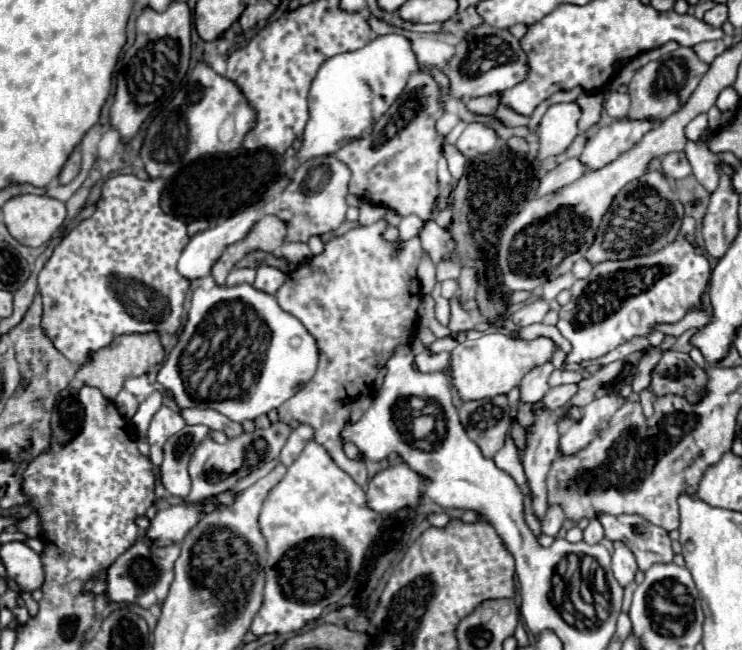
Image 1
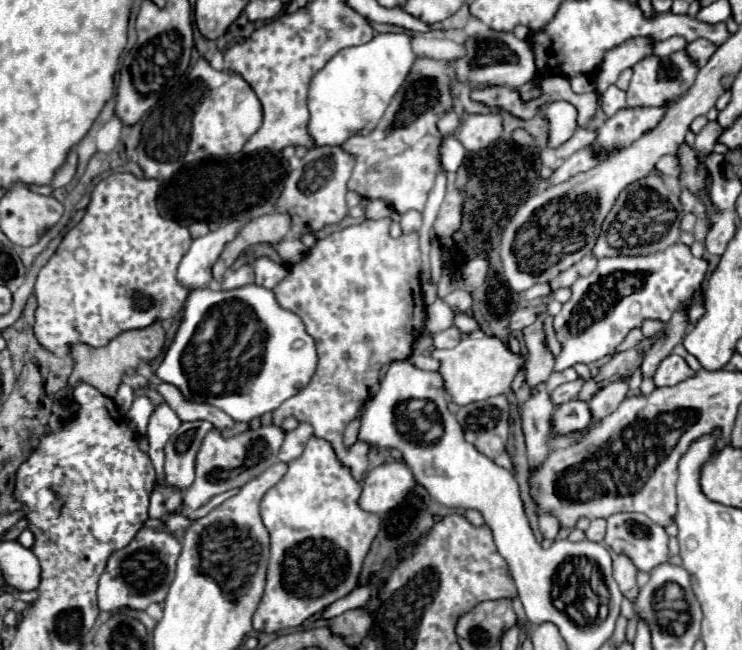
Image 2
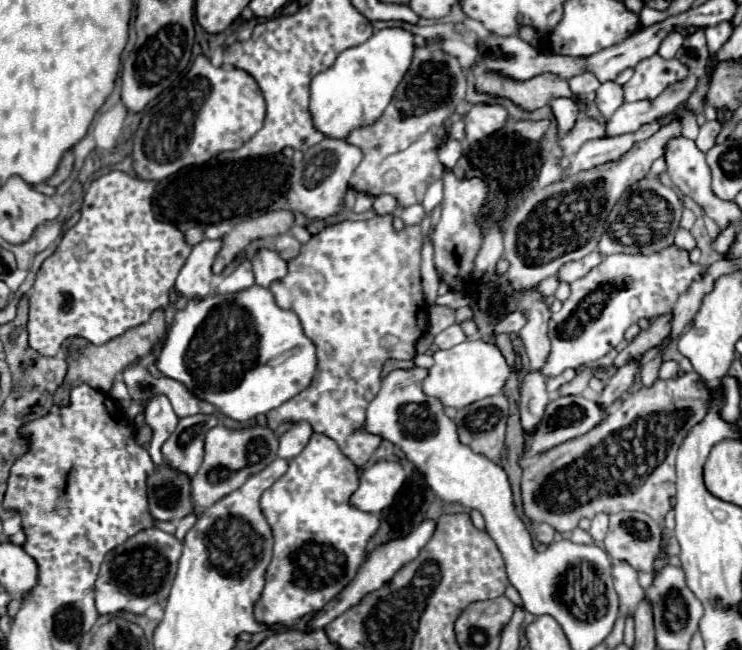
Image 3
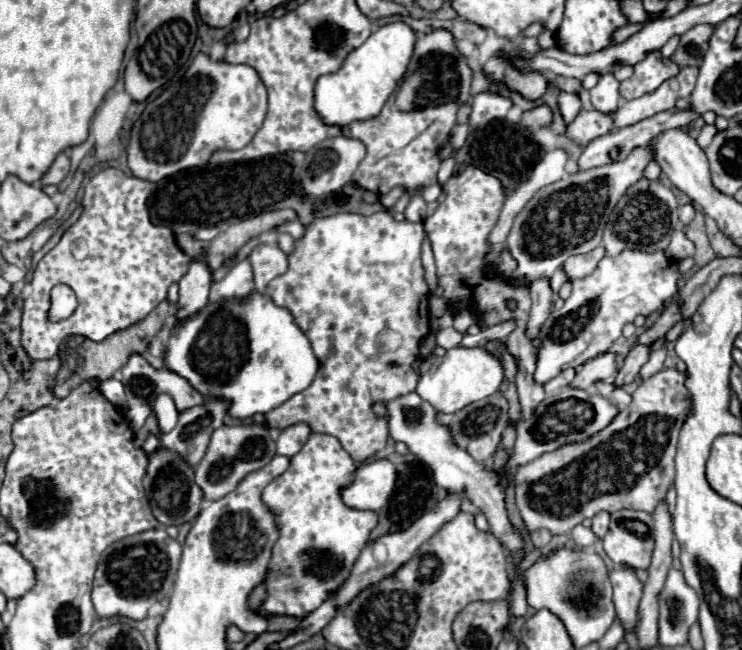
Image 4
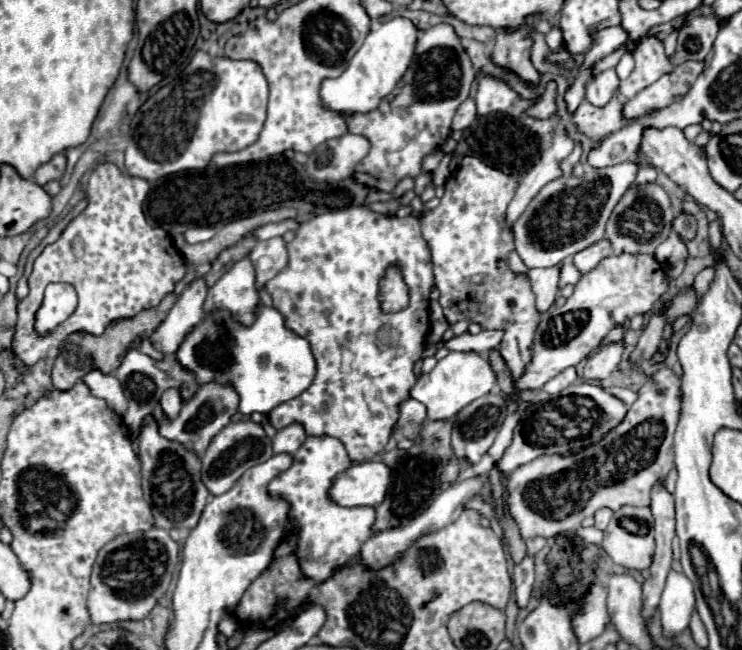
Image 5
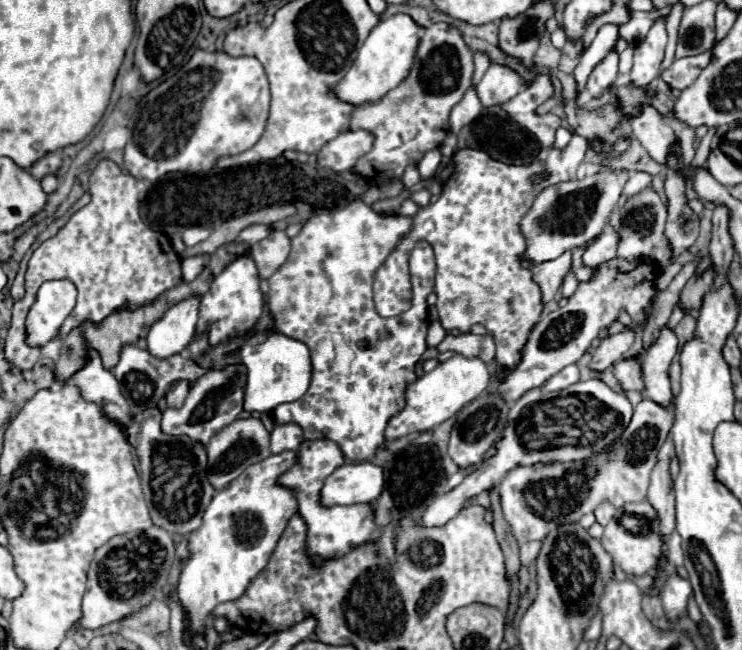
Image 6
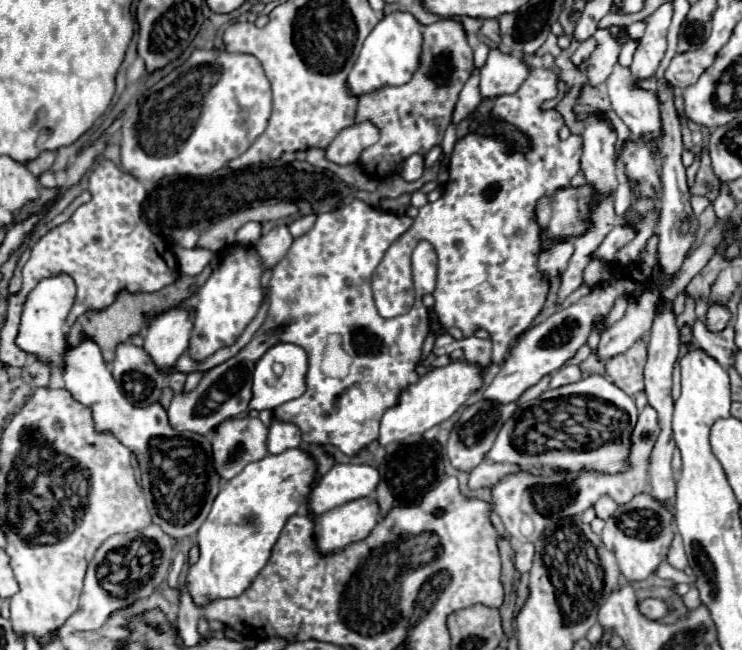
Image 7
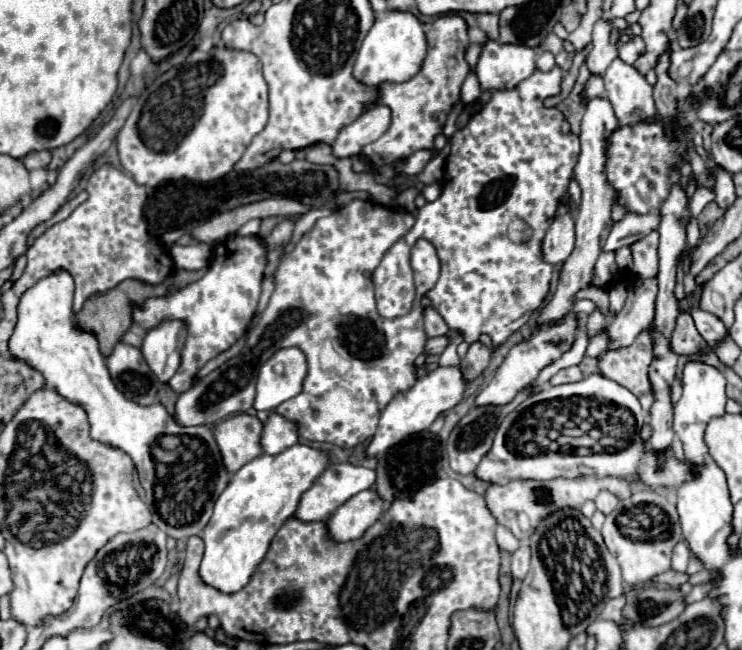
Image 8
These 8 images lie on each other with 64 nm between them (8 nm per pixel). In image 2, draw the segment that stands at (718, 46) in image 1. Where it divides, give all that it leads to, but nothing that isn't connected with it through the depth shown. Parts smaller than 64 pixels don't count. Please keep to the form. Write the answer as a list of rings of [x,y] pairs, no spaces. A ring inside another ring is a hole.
[[[700,38],[700,40],[694,40],[692,44],[686,44],[686,52],[688,52],[688,56],[692,58],[692,62],[694,62],[698,68],[702,68],[702,66],[710,60],[710,56],[716,52],[716,46],[710,44],[708,40]]]

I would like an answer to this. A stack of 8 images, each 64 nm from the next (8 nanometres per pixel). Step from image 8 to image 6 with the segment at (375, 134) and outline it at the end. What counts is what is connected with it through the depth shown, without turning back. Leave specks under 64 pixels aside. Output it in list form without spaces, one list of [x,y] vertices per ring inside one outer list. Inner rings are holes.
[[[362,128],[342,132],[318,152],[318,168],[330,168],[334,172],[352,170],[358,158],[362,158],[372,144],[372,132],[364,132]]]

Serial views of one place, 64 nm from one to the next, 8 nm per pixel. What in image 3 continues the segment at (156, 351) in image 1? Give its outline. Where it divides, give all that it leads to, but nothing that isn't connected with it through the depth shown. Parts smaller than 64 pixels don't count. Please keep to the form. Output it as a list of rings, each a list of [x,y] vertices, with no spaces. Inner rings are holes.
[[[156,310],[152,312],[150,320],[130,328],[128,332],[124,332],[122,336],[116,336],[116,340],[108,340],[108,344],[96,346],[96,344],[88,344],[88,340],[80,340],[80,338],[68,338],[62,348],[66,352],[66,362],[68,362],[68,372],[64,376],[64,386],[74,386],[74,384],[90,384],[92,388],[98,388],[100,392],[108,392],[116,374],[122,372],[124,368],[128,368],[130,364],[134,364],[138,358],[146,356],[162,338],[166,336],[166,322],[164,322],[164,310]]]

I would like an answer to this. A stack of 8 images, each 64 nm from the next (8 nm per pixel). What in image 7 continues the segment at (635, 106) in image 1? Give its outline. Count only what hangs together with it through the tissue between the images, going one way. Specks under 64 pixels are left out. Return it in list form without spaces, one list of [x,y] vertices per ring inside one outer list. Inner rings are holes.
[[[672,2],[662,4],[654,14],[646,16],[646,32],[640,38],[640,46],[634,54],[634,62],[630,66],[632,74],[640,80],[646,80],[654,76],[656,68],[660,66],[660,60],[666,52],[666,30],[672,20]]]

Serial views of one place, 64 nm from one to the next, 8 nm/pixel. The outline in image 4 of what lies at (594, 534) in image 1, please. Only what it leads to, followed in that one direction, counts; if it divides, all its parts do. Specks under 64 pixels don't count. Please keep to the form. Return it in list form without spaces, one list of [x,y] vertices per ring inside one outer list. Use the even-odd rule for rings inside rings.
[[[598,512],[592,520],[592,530],[602,538],[606,532],[608,532],[608,520],[610,520],[610,514],[608,512]]]

